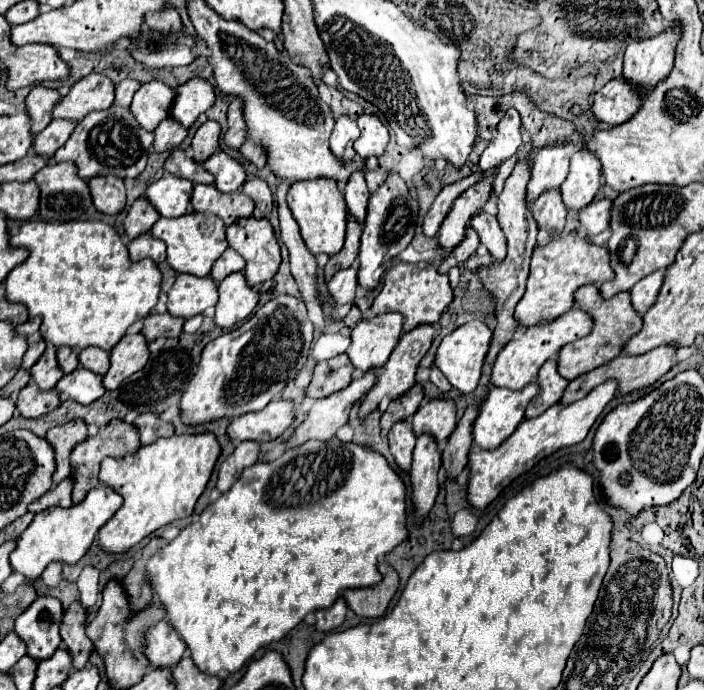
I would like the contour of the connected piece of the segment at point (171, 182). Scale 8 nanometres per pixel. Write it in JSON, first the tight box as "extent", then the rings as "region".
{"extent":[145,176,193,218],"region":[[[163,176],[161,180],[153,182],[145,198],[157,208],[157,212],[165,218],[179,218],[189,212],[193,182],[179,178],[179,176]]]}

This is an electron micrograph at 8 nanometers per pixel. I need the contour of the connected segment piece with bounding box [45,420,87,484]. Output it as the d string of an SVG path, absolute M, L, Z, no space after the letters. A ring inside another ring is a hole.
M75 420L63 426L55 426L47 432L45 440L53 446L55 450L55 476L53 476L53 484L59 484L61 480L71 476L71 466L69 466L69 454L71 450L83 440L87 438L87 424L83 420Z

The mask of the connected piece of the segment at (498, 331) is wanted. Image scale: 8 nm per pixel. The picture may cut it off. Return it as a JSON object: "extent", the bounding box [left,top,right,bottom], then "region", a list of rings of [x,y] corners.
{"extent":[479,154,537,368],"region":[[[523,154],[519,158],[513,174],[507,178],[503,192],[499,194],[499,214],[497,214],[497,218],[499,218],[501,230],[507,236],[507,258],[503,262],[499,262],[497,266],[479,270],[479,278],[483,280],[485,288],[495,296],[495,302],[497,302],[497,308],[495,308],[497,328],[493,332],[493,342],[491,342],[489,354],[485,358],[485,368],[493,366],[497,352],[517,332],[517,320],[513,316],[513,310],[515,310],[517,302],[523,298],[525,282],[527,282],[527,276],[529,276],[529,260],[531,260],[535,240],[537,240],[537,224],[531,216],[531,210],[525,206],[525,188],[527,188],[527,182],[529,182],[529,174],[531,174],[531,158],[529,158],[529,154]]]}

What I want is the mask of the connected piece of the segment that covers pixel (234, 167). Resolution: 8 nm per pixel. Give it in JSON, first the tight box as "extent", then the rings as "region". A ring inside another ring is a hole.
{"extent":[203,150,247,192],"region":[[[219,150],[215,152],[205,164],[203,164],[209,172],[215,174],[215,186],[221,192],[235,192],[243,186],[245,178],[247,178],[247,170],[245,166],[235,160],[233,156],[229,156],[227,152]]]}

